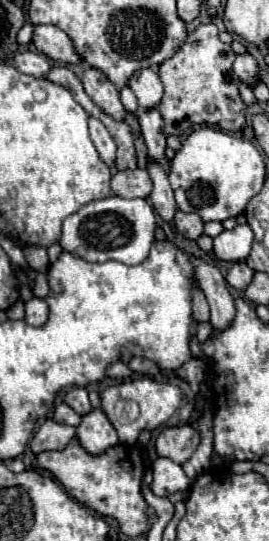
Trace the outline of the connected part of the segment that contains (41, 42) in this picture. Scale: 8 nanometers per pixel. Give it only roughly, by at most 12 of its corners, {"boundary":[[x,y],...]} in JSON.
{"boundary":[[57,26],[33,28],[33,44],[59,64],[77,64],[81,58],[71,38]]}

